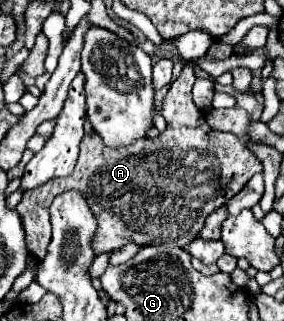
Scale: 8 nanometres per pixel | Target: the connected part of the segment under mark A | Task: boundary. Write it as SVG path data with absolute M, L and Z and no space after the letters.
M188 62L182 70L182 74L172 82L164 106L162 106L162 116L166 118L168 126L166 132L162 132L156 140L144 138L134 142L128 148L108 148L102 144L98 134L84 136L80 142L80 156L76 162L76 168L70 176L66 178L54 178L48 184L42 184L34 190L26 190L22 196L22 202L16 206L18 214L24 220L24 230L26 230L26 246L28 252L42 260L50 242L50 202L54 200L56 194L62 194L66 190L78 188L84 194L88 194L88 202L98 216L98 232L94 236L94 252L112 252L116 248L122 248L130 242L138 246L148 246L148 244L166 244L166 246L178 246L184 248L190 244L194 238L198 238L204 220L210 212L218 210L222 204L226 204L234 194L238 194L246 182L262 172L260 160L234 136L234 134L222 134L212 128L208 128L204 112L194 104L192 100L192 84L196 80L194 68L198 68L198 62Z

